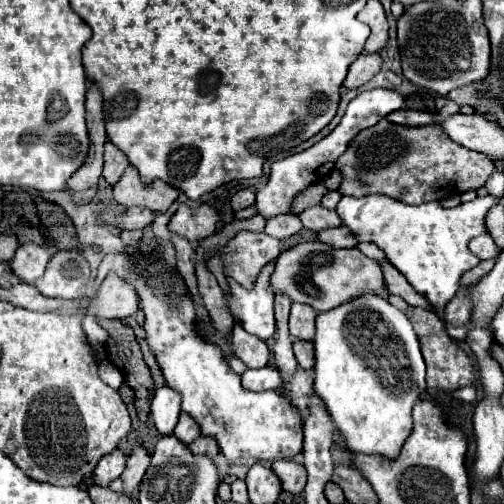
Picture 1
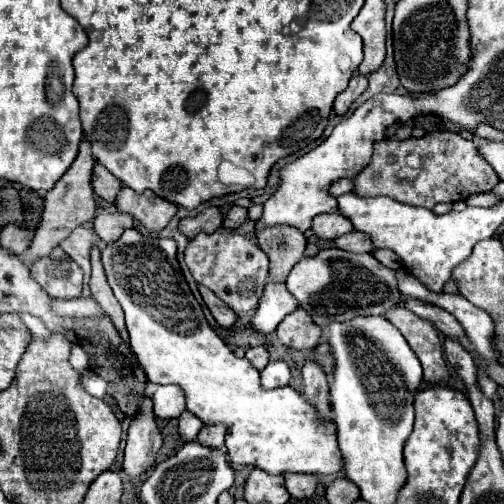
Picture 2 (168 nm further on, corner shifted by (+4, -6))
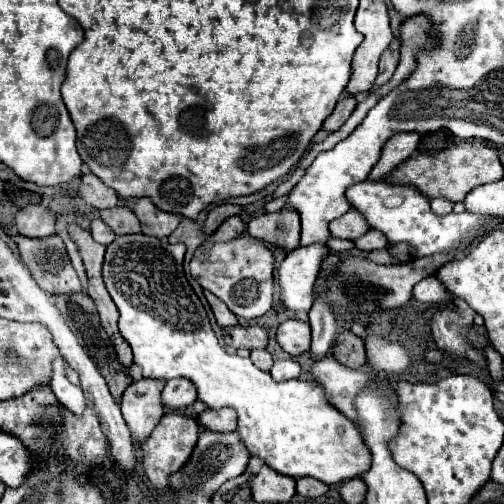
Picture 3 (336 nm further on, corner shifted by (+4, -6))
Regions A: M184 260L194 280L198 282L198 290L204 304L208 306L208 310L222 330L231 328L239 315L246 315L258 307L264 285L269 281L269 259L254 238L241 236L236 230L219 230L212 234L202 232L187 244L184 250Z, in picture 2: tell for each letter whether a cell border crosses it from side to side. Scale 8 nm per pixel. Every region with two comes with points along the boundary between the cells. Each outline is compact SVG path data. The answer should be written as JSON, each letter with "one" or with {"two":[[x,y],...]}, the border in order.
{"A":{"two":[[199,285],[202,284],[207,287],[237,316]]}}

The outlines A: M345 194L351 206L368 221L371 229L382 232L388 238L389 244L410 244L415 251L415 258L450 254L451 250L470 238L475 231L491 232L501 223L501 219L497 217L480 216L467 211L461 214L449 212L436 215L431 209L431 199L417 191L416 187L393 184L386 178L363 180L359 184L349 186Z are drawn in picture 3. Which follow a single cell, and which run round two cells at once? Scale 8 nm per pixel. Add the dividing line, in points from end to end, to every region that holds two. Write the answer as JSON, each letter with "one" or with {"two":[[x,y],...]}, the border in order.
{"A":"one"}

